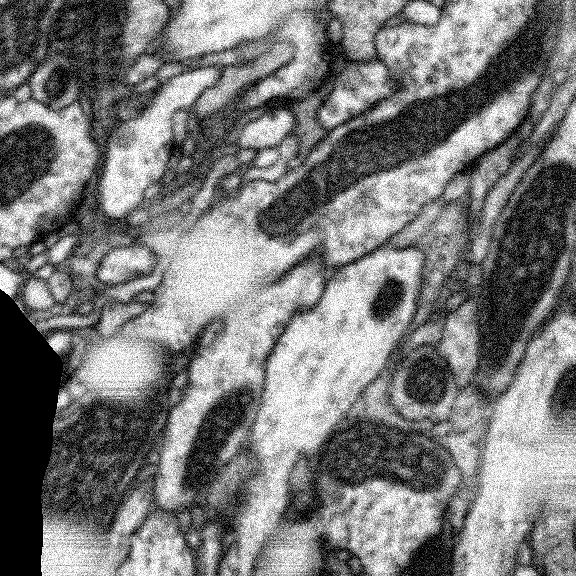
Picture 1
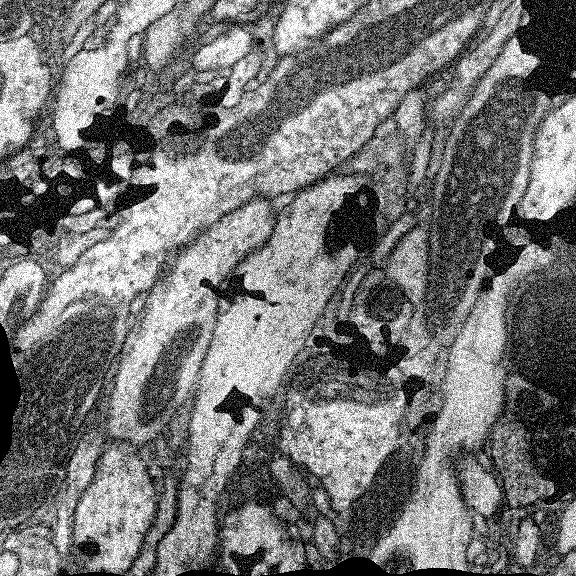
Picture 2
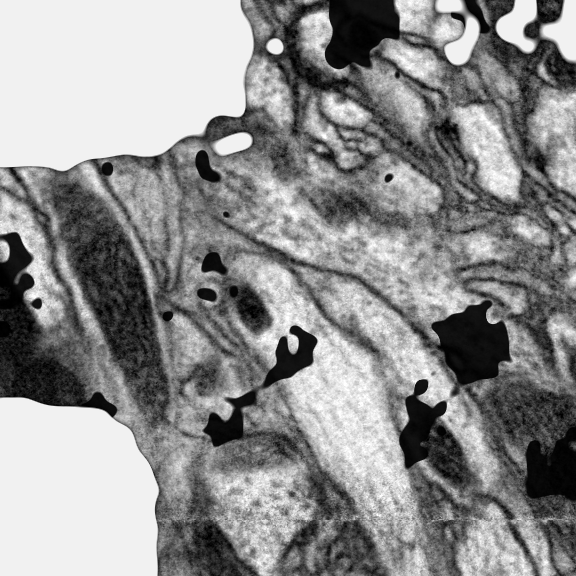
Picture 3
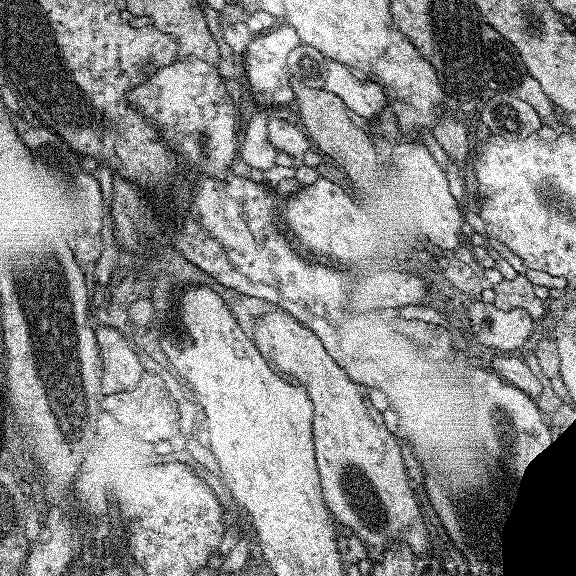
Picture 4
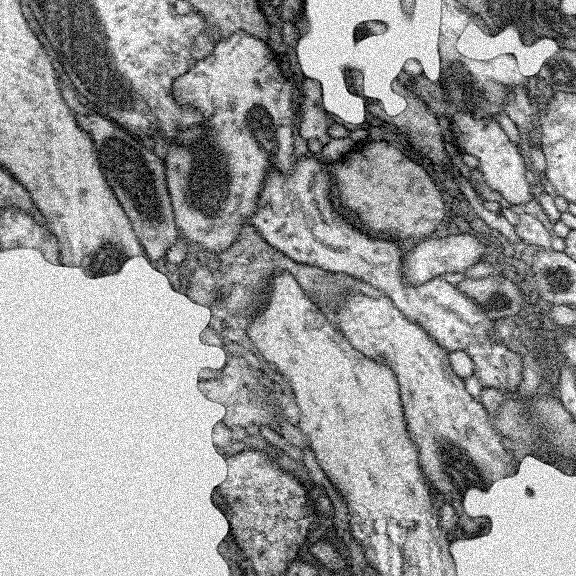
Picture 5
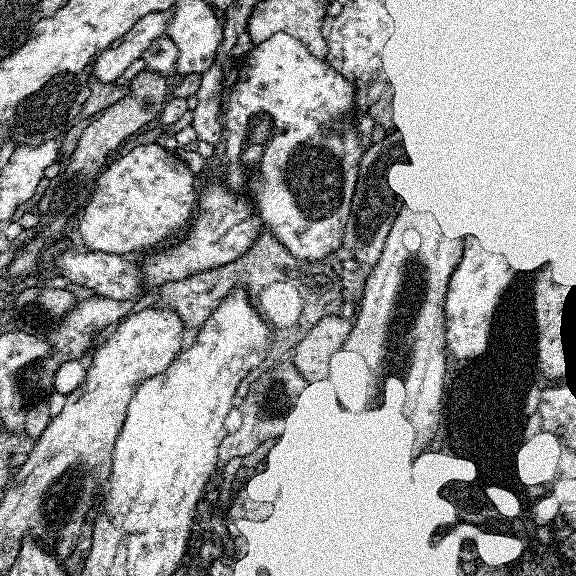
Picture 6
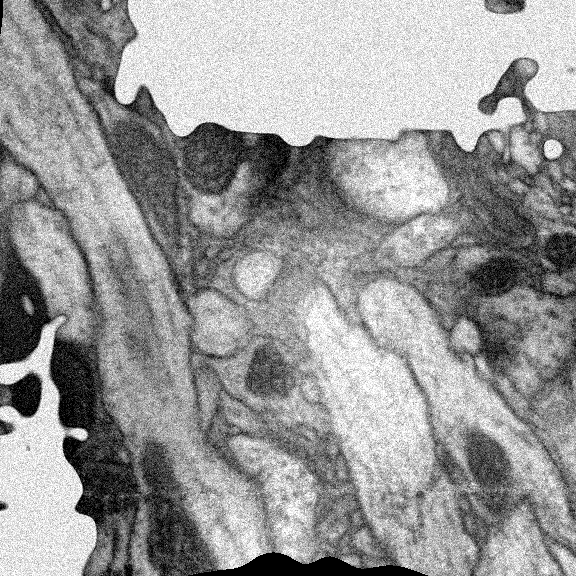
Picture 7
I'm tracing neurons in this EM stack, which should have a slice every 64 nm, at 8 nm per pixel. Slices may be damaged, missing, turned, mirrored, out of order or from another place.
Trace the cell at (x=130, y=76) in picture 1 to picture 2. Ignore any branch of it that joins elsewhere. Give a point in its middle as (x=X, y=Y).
(x=90, y=2)

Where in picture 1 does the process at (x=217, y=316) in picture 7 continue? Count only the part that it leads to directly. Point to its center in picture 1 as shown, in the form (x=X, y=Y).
(x=460, y=344)

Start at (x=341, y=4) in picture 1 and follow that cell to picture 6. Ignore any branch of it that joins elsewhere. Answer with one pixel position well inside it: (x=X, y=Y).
(x=296, y=4)

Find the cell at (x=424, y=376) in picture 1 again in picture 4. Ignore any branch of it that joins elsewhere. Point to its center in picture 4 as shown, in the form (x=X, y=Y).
(x=150, y=414)

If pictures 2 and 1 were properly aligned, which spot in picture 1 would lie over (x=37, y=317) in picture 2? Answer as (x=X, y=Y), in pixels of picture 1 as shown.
(x=79, y=388)

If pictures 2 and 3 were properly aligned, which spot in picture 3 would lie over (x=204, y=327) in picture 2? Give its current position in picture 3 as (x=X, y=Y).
(x=389, y=387)

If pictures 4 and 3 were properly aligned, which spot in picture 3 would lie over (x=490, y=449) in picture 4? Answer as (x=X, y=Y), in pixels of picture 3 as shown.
(x=573, y=401)

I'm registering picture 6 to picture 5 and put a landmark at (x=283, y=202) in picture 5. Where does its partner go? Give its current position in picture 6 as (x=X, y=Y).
(x=240, y=207)

